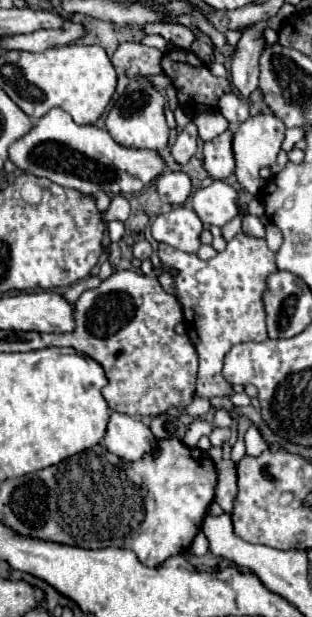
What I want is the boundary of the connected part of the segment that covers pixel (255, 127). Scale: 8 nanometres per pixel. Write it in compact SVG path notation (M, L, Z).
M255 114L249 120L245 120L245 124L239 124L233 132L233 156L235 156L235 176L239 180L239 184L251 192L253 196L257 196L257 192L261 192L261 188L265 186L265 180L261 176L257 176L257 172L265 166L275 164L275 158L281 150L281 142L285 138L285 124L281 124L281 120L277 120L273 114Z

